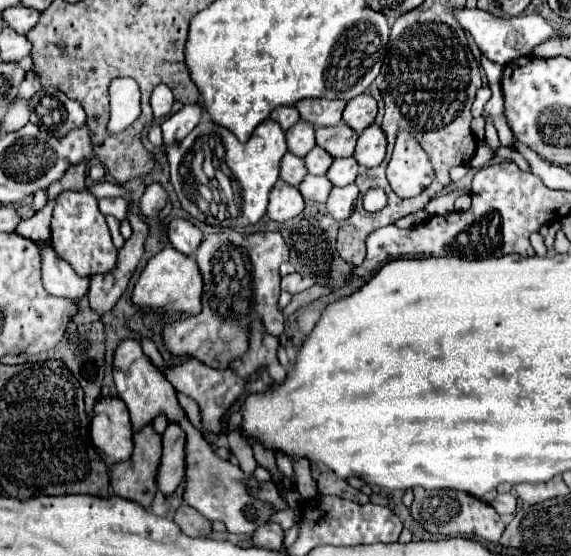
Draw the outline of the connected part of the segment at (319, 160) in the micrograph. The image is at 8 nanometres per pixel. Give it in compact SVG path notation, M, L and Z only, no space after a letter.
M318 145L304 157L304 163L306 163L306 169L308 169L310 175L326 175L326 171L332 165L332 161L334 159Z

